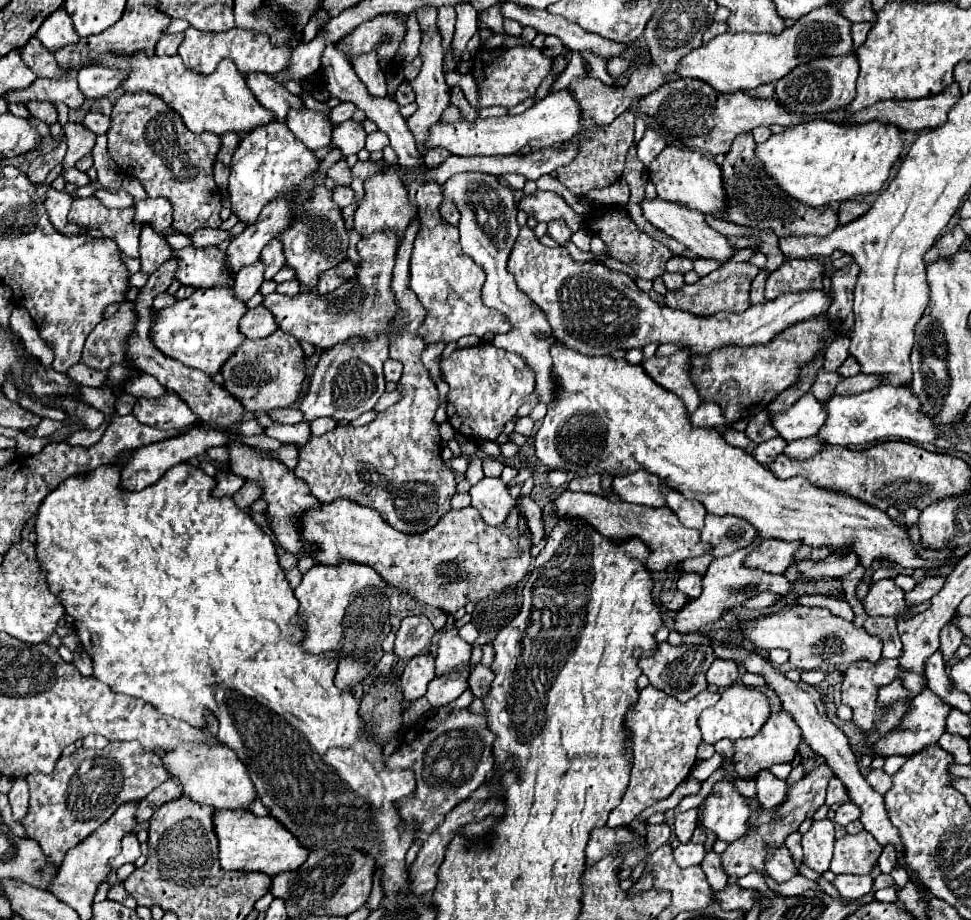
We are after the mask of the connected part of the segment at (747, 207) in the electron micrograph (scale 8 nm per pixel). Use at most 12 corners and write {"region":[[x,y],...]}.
{"region":[[739,134],[721,164],[727,212],[781,236],[827,236],[831,206],[791,200]]}

